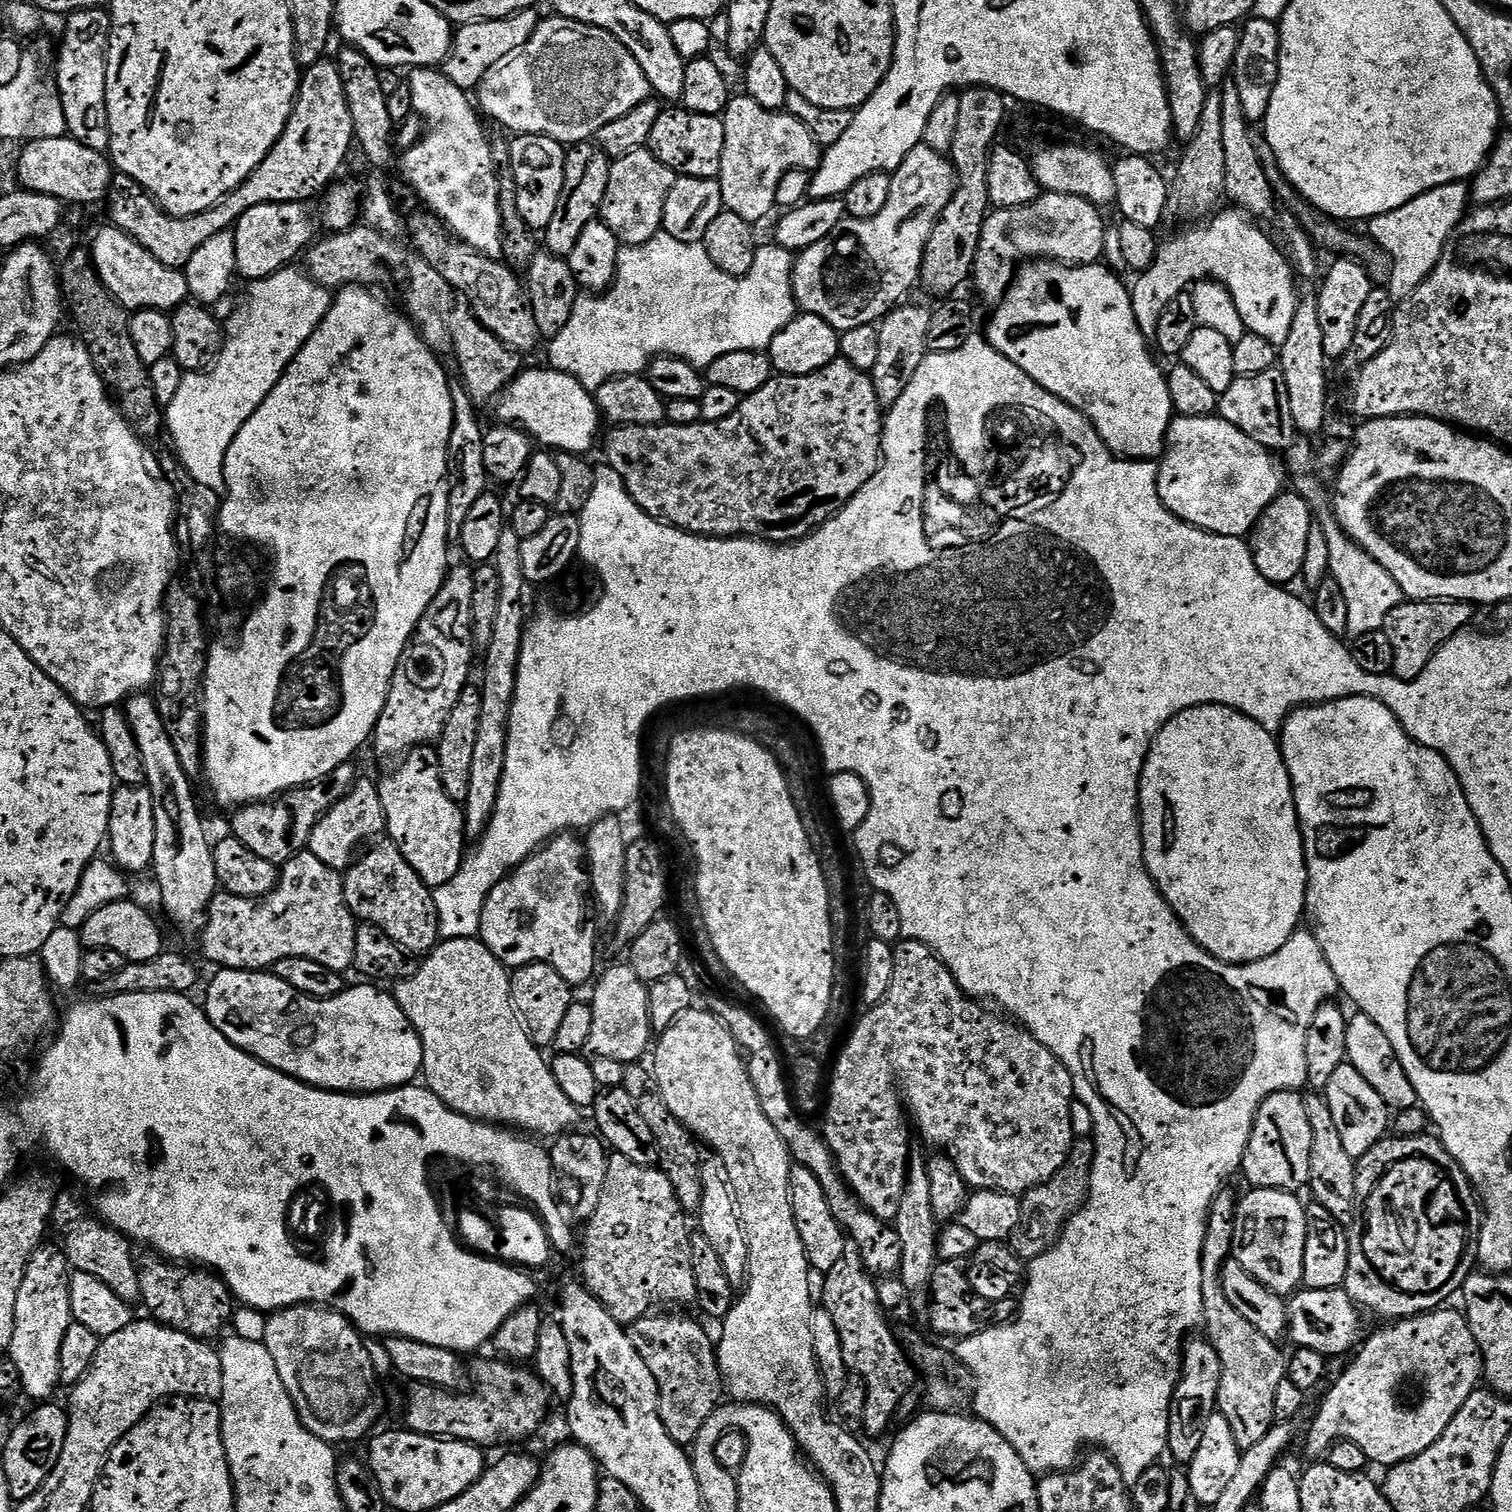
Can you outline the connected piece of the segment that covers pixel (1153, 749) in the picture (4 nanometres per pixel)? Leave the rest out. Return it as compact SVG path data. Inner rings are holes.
M1199 704L1193 708L1182 710L1177 716L1170 718L1170 722L1166 722L1166 726L1162 726L1162 730L1158 730L1158 734L1148 751L1146 762L1142 766L1142 774L1140 775L1140 829L1142 830L1144 861L1146 862L1146 870L1150 874L1150 878L1154 878L1158 890L1166 898L1166 902L1172 907L1174 914L1184 923L1186 931L1214 958L1218 958L1227 964L1253 964L1262 958L1270 958L1270 954L1282 950L1282 946L1286 946L1286 942L1301 927L1302 917L1305 915L1304 903L1306 902L1306 890L1308 889L1308 867L1306 866L1306 858L1304 857L1304 839L1300 833L1300 819L1296 813L1296 803L1294 802L1294 794L1292 793L1290 774L1286 770L1284 755L1280 753L1277 737L1273 733L1266 731L1258 722L1254 722L1254 718L1250 718L1233 708L1228 708L1224 704Z

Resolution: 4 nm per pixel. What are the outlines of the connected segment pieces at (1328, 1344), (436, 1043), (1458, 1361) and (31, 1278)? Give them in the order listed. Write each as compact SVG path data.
M1304 1288L1297 1291L1287 1301L1287 1306L1288 1330L1286 1336L1289 1341L1293 1340L1296 1348L1318 1350L1318 1354L1335 1358L1335 1356L1342 1355L1343 1352L1351 1353L1361 1343L1360 1315L1362 1312L1343 1288L1331 1288L1330 1290Z
M479 938L444 940L437 943L423 960L408 979L399 981L394 988L398 1006L402 1006L422 1042L423 1083L435 1096L442 1098L446 1106L458 1114L469 1116L471 1120L482 1120L549 1138L571 1129L578 1115L577 1106L562 1092L562 1086L558 1086L551 1063L547 1059L544 1061L545 1053L529 1038L524 1021L512 1005L509 969Z
M1441 1306L1433 1311L1425 1312L1418 1316L1401 1318L1384 1327L1388 1328L1382 1329L1381 1332L1374 1333L1369 1340L1367 1337L1367 1339L1359 1345L1358 1351L1351 1357L1351 1359L1353 1358L1352 1365L1337 1378L1336 1385L1325 1394L1324 1401L1321 1402L1320 1409L1317 1410L1316 1417L1313 1418L1312 1425L1308 1428L1308 1452L1312 1456L1316 1456L1312 1458L1323 1457L1337 1440L1349 1440L1358 1446L1362 1446L1362 1450L1366 1450L1368 1459L1373 1465L1384 1464L1383 1466L1391 1466L1401 1464L1403 1460L1409 1460L1418 1454L1422 1454L1422 1450L1434 1446L1434 1442L1438 1442L1438 1438L1442 1438L1446 1426L1450 1426L1450 1422L1458 1414L1458 1410L1462 1410L1466 1398L1470 1398L1470 1394L1476 1391L1478 1385L1481 1383L1482 1373L1484 1371L1484 1360L1480 1356L1478 1342L1474 1338L1474 1334L1468 1325L1468 1317L1464 1315L1463 1311L1456 1309L1455 1312L1452 1306Z
M42 1246L30 1258L30 1266L26 1266L26 1278L22 1278L22 1290L18 1290L18 1310L14 1310L14 1338L10 1349L10 1358L14 1366L18 1366L18 1374L22 1374L23 1395L33 1396L36 1402L48 1402L53 1399L60 1382L60 1351L62 1338L66 1338L66 1330L74 1322L70 1310L70 1265L63 1247L48 1248Z

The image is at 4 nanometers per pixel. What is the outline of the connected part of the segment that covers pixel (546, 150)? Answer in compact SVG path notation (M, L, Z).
M517 135L511 141L511 148L517 178L518 210L532 229L546 229L550 226L550 218L554 218L554 210L558 210L558 202L562 198L565 145L549 136Z

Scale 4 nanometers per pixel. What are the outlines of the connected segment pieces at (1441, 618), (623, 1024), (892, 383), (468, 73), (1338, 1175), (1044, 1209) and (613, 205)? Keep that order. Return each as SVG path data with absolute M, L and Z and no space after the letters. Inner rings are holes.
M1408 600L1390 610L1382 631L1394 649L1391 675L1400 680L1413 680L1426 670L1430 658L1452 636L1465 631L1472 620L1473 605L1466 600Z
M628 962L612 964L601 974L590 997L594 1023L587 1051L592 1052L593 1057L616 1059L625 1066L631 1066L635 1060L643 1058L647 1048L649 1051L654 1033L650 1020L648 989L649 985L644 983Z
M907 304L893 308L878 324L878 362L870 375L874 382L874 392L878 394L878 402L884 410L895 409L900 401L909 395L910 378L914 378L918 366L922 366L929 353L928 335L932 312Z
M539 11L517 12L501 20L483 20L477 24L461 24L454 32L454 47L442 65L445 76L454 82L454 86L465 90L479 89L481 83L488 79L490 73L499 68L509 58L522 51L526 42L540 25L542 16Z
M1308 1094L1304 1096L1304 1105L1306 1119L1310 1121L1312 1131L1310 1174L1307 1182L1307 1187L1312 1188L1311 1199L1322 1205L1335 1220L1347 1221L1356 1206L1357 1161L1347 1152L1346 1145L1342 1142L1342 1134L1338 1134L1338 1125L1334 1122L1334 1114L1330 1114L1327 1099L1320 1094Z
M1080 1138L1075 1141L1066 1158L1066 1162L1045 1184L1034 1186L1020 1196L1020 1226L1015 1237L1015 1251L1021 1260L1031 1262L1042 1254L1046 1254L1056 1245L1060 1238L1060 1231L1071 1216L1083 1208L1084 1201L1088 1199L1090 1174L1092 1163L1096 1157L1096 1141L1092 1138Z
M647 147L626 154L626 158L612 161L610 182L606 186L606 198L600 207L599 219L619 238L621 245L645 244L650 242L664 227L666 194L674 186L677 173L670 170Z

